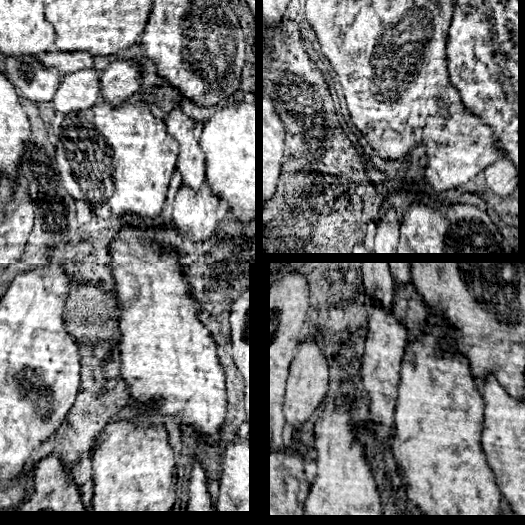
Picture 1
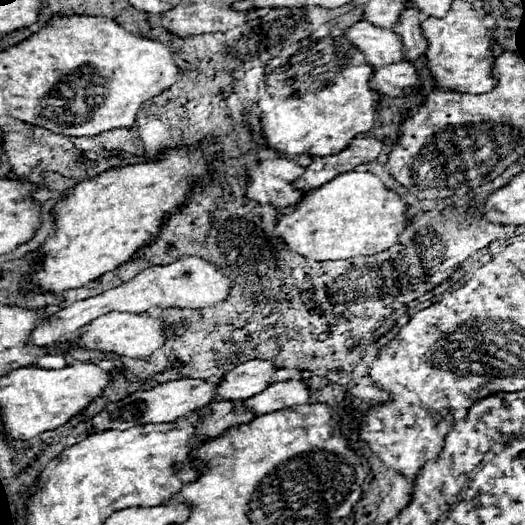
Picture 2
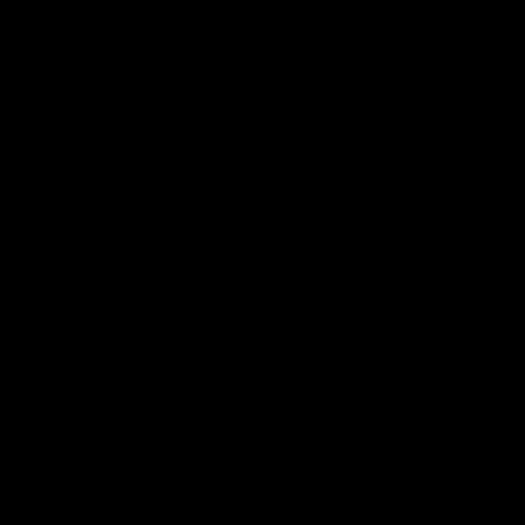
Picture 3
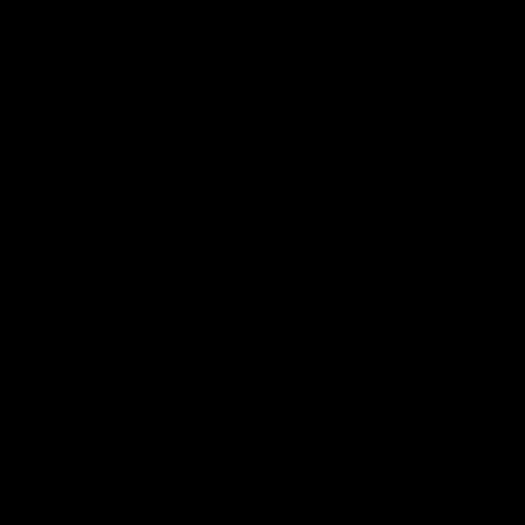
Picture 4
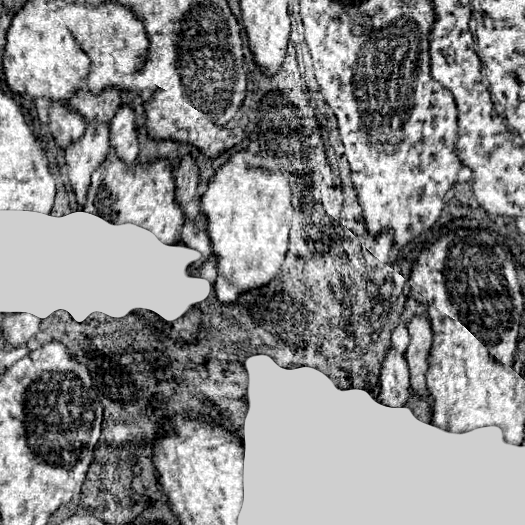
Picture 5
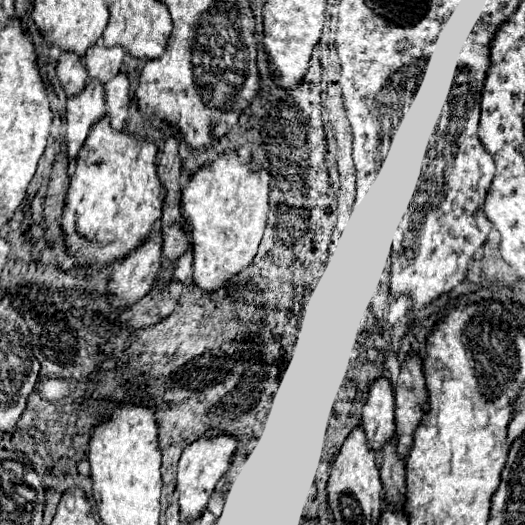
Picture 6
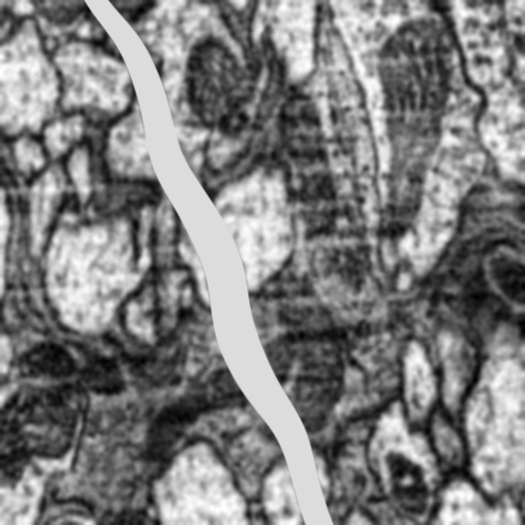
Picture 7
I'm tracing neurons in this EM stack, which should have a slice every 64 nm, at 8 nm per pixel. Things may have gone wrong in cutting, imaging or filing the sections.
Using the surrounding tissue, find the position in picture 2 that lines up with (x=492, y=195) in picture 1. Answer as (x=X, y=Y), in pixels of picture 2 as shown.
(x=382, y=495)

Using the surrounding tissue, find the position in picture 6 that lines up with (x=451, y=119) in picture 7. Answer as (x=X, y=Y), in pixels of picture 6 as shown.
(x=458, y=179)

